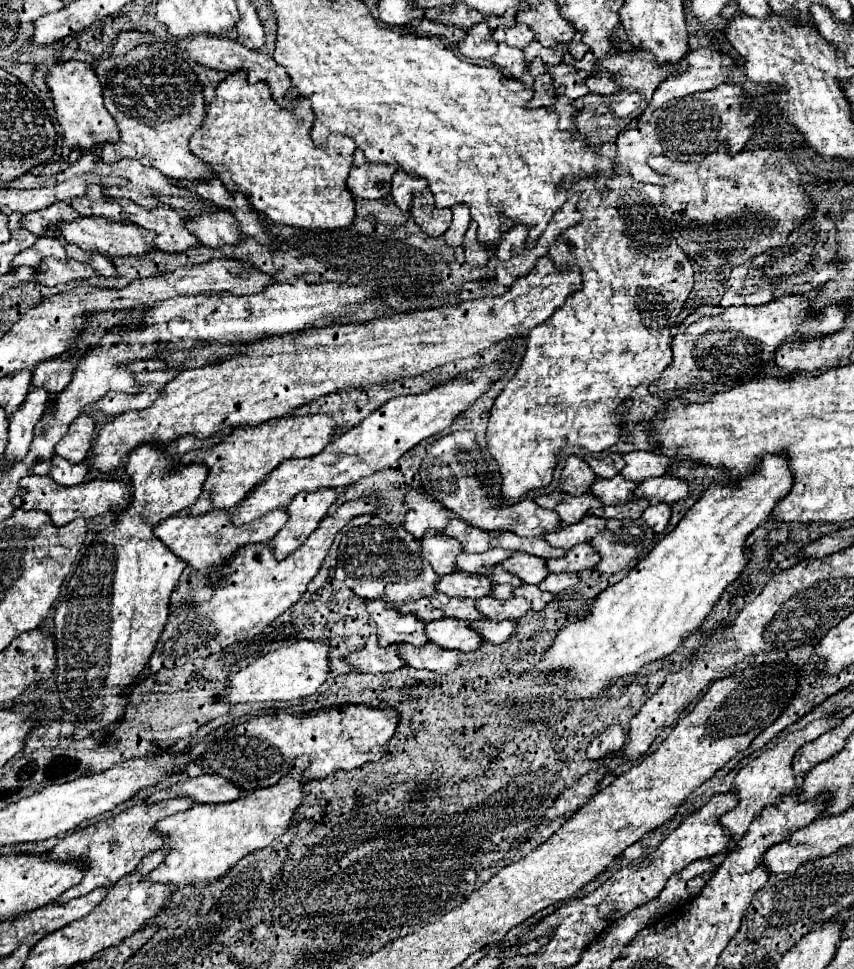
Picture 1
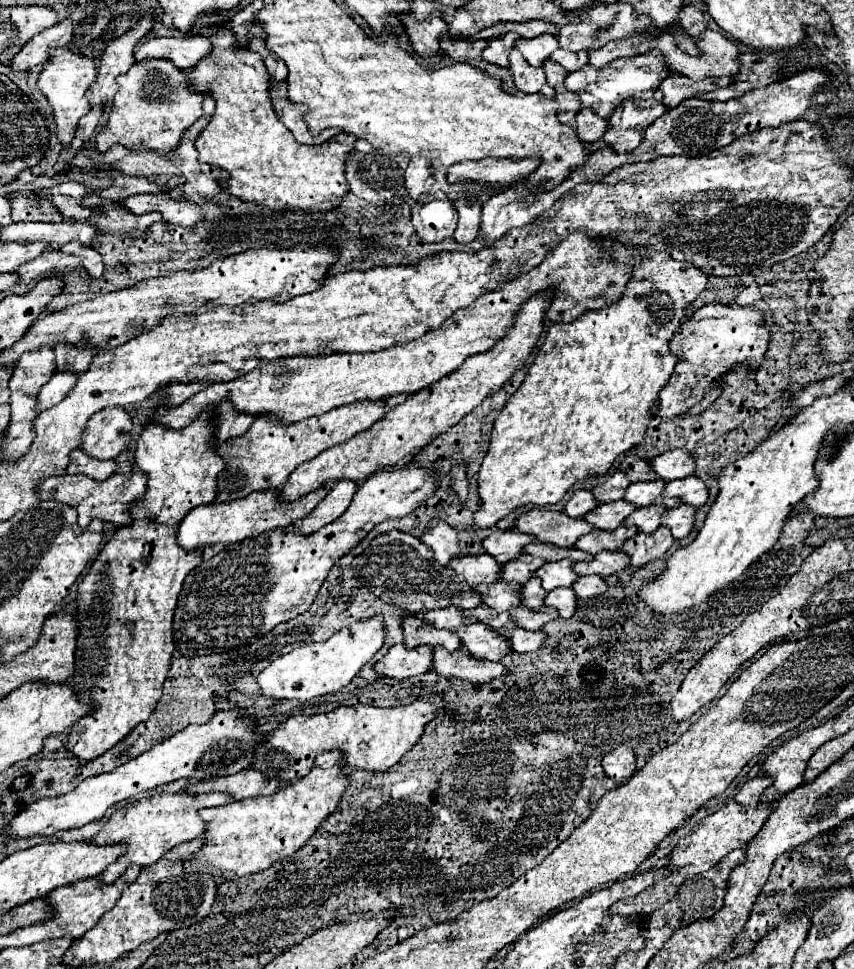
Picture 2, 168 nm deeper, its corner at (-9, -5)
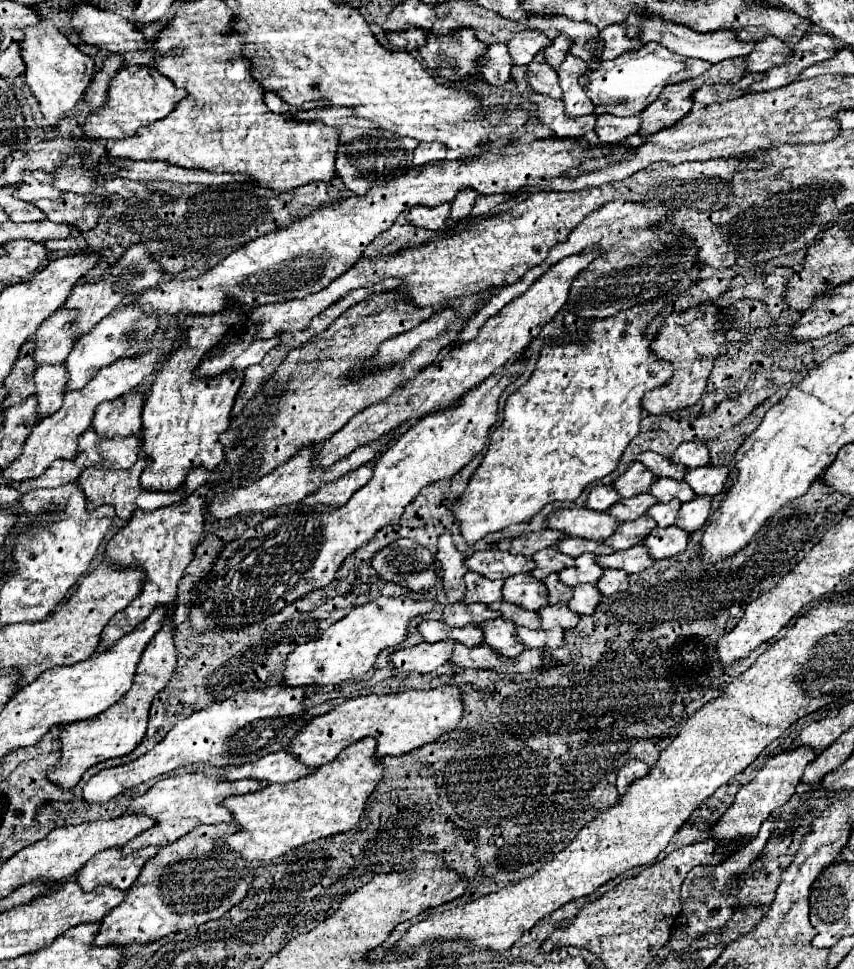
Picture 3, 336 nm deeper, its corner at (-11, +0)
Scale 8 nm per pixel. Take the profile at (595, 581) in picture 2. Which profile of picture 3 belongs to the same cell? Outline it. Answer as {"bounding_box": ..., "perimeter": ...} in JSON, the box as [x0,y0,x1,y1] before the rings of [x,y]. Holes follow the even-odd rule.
{"bounding_box":[597,570,629,596],"perimeter":[[[605,570],[605,574],[597,582],[597,588],[599,588],[599,592],[603,592],[603,596],[615,594],[615,592],[625,592],[629,588],[629,576],[627,576],[627,572]]]}

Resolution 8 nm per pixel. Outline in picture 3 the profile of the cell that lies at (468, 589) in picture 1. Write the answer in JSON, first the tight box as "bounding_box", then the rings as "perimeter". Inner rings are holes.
{"bounding_box":[503,574,549,612],"perimeter":[[[519,574],[505,580],[503,600],[537,612],[549,604],[549,592],[547,586],[541,580],[535,580],[531,574]]]}

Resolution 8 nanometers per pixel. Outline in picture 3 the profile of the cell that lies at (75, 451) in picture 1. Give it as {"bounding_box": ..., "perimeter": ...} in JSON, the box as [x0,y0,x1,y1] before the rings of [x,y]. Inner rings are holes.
{"bounding_box":[93,390,145,438],"perimeter":[[[133,390],[117,400],[99,404],[95,408],[93,428],[97,430],[97,434],[105,438],[113,438],[115,434],[131,436],[131,434],[141,432],[143,402],[145,402],[145,394],[139,394]]]}

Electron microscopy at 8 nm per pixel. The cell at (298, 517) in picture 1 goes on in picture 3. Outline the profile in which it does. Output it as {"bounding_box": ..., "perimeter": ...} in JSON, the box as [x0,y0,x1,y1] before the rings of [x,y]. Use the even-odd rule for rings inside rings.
{"bounding_box":[315,462,373,504],"perimeter":[[[373,462],[359,466],[357,470],[351,470],[345,476],[341,476],[339,480],[331,484],[323,484],[323,488],[315,492],[317,502],[319,504],[345,504],[353,496],[355,490],[359,490],[371,480],[371,476],[373,476]]]}

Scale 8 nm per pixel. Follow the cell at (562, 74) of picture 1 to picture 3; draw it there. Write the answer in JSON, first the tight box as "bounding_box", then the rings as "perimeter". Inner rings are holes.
{"bounding_box":[579,42,711,116],"perimeter":[[[647,42],[637,52],[627,52],[615,60],[601,62],[597,70],[589,70],[585,76],[579,78],[579,82],[587,90],[587,96],[597,106],[605,106],[609,114],[631,116],[643,112],[663,92],[667,84],[679,84],[683,80],[697,78],[707,68],[711,68],[711,64],[707,64],[705,60],[679,56],[659,42]]]}

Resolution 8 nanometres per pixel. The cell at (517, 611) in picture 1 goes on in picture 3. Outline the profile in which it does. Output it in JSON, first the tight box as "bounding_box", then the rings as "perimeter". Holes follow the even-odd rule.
{"bounding_box":[539,602,579,630],"perimeter":[[[565,602],[539,610],[539,616],[541,616],[541,628],[545,628],[545,630],[555,628],[555,626],[569,630],[569,628],[575,628],[579,624],[579,614],[571,612]]]}

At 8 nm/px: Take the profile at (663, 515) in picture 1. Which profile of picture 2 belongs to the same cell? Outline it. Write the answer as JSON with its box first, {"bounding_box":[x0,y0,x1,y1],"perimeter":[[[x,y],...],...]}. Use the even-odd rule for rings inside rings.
{"bounding_box":[661,503,695,539],"perimeter":[[[681,503],[679,507],[667,509],[665,517],[661,517],[661,523],[671,529],[675,539],[683,539],[695,525],[695,507]]]}

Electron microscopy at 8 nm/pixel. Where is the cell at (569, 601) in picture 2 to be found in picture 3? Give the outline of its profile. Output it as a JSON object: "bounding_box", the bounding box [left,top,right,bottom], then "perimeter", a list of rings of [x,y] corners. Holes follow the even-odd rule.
{"bounding_box":[569,584,601,614],"perimeter":[[[579,584],[573,588],[573,600],[569,602],[569,608],[577,614],[595,614],[599,602],[601,592],[595,588],[595,584]]]}

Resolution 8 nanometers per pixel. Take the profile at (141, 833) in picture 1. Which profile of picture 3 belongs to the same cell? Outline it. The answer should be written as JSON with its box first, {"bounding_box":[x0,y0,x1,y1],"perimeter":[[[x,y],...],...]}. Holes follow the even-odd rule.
{"bounding_box":[121,774,261,854],"perimeter":[[[183,774],[183,776],[171,776],[165,780],[157,780],[147,794],[137,796],[135,800],[131,800],[127,814],[145,814],[151,818],[157,818],[157,824],[153,828],[149,828],[147,832],[135,836],[133,840],[129,840],[121,850],[123,854],[131,854],[139,848],[145,846],[167,846],[173,844],[175,840],[179,840],[181,836],[185,836],[187,832],[191,832],[193,828],[201,826],[201,824],[221,824],[221,822],[231,822],[233,816],[231,812],[227,812],[227,808],[223,808],[223,800],[229,796],[237,796],[237,794],[247,794],[247,792],[257,792],[261,790],[261,782],[259,780],[223,780],[221,776],[207,776],[207,774]]]}

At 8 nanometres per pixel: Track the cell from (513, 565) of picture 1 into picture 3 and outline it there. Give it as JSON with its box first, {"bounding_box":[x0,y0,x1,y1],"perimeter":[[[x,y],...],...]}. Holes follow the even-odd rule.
{"bounding_box":[559,554,603,586],"perimeter":[[[583,554],[583,556],[575,558],[575,566],[561,570],[559,578],[567,586],[585,584],[585,582],[597,584],[601,574],[603,574],[603,568],[599,568],[599,564],[595,564],[595,554]]]}

